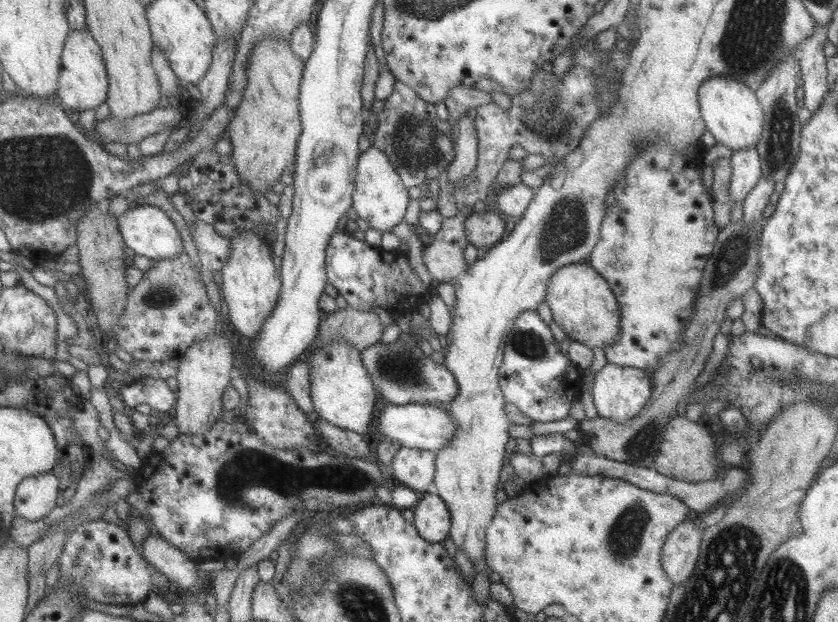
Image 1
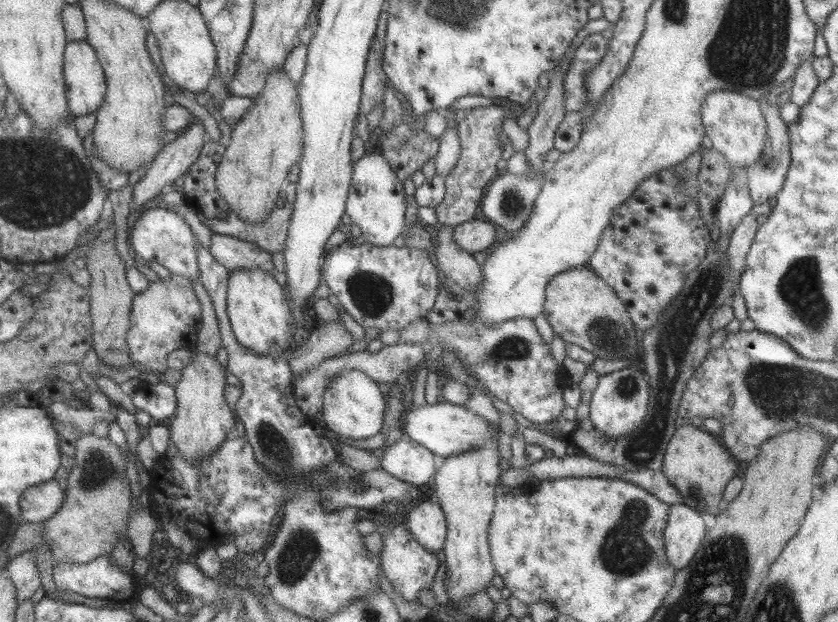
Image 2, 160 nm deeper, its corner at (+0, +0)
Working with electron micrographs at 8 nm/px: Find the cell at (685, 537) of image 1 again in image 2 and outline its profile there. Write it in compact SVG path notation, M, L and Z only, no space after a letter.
M670 504L662 532L664 552L674 570L686 567L697 553L707 526L703 517L693 508Z

